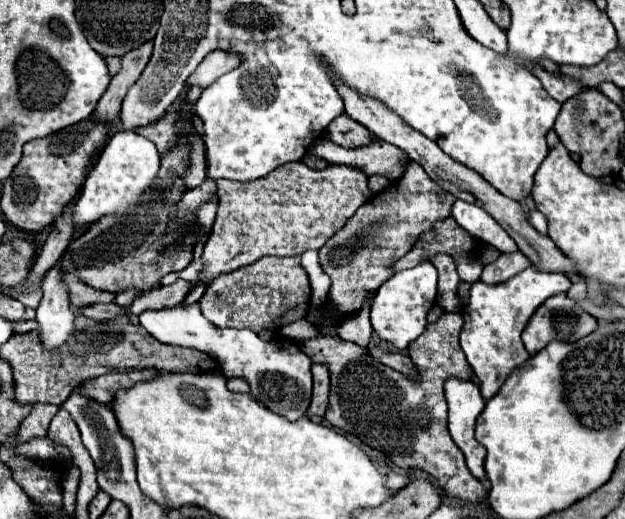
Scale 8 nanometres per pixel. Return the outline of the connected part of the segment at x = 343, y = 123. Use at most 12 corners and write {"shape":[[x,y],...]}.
{"shape":[[340,115],[328,125],[328,137],[348,149],[364,147],[372,133]]}

